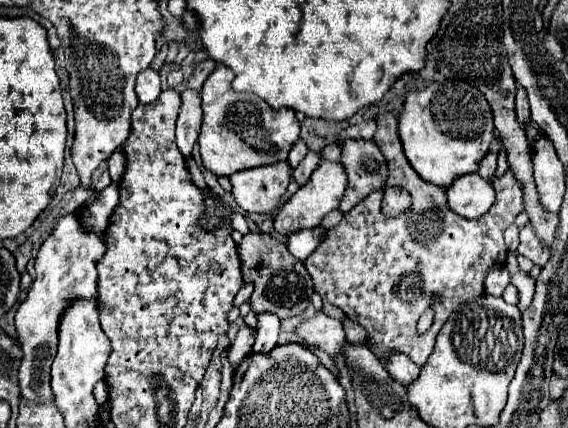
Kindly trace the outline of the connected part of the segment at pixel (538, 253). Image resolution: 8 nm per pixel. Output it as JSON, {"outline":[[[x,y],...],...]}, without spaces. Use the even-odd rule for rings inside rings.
{"outline":[[[519,228],[519,245],[517,252],[525,258],[529,258],[533,264],[543,268],[551,258],[551,248],[539,240],[533,232],[533,228]]]}

